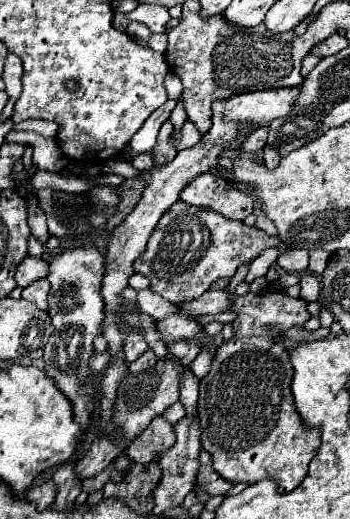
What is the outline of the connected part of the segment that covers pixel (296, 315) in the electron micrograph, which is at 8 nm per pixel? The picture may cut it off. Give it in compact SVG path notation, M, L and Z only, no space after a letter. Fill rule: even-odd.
M267 287L267 289L261 291L261 293L247 293L247 295L243 295L243 297L239 297L239 295L235 295L235 293L227 291L227 289L205 291L205 293L203 293L201 297L197 297L195 301L187 301L187 303L181 303L181 305L179 305L181 311L187 313L189 316L215 315L226 311L233 311L233 313L237 315L237 319L233 321L233 333L235 333L235 335L217 349L215 359L213 359L213 365L211 365L211 371L209 371L209 373L201 379L201 383L199 383L199 403L197 403L197 415L199 415L199 419L201 419L201 445L203 445L205 451L209 451L209 455L211 455L211 459L213 459L213 469L215 469L223 479L231 481L233 485L239 485L239 483L249 483L249 485L251 485L251 483L257 483L257 481L263 481L263 479L273 479L273 481L277 483L279 493L289 493L289 491L293 491L293 489L303 481L303 477L305 477L305 473L307 473L307 463L311 461L311 455L317 453L317 447L319 447L319 429L307 429L307 427L299 421L299 415L295 413L295 405L291 403L291 373L293 373L293 369L291 369L291 363L289 363L287 349L281 347L281 343L279 343L281 333L283 333L285 329L289 329L289 327L301 327L301 325L311 317L311 315L307 313L305 305L307 305L307 303L305 303L301 297L299 297L299 299L293 299L293 297L289 297L283 289L275 289L275 287ZM269 325L277 327L277 331L267 331Z

